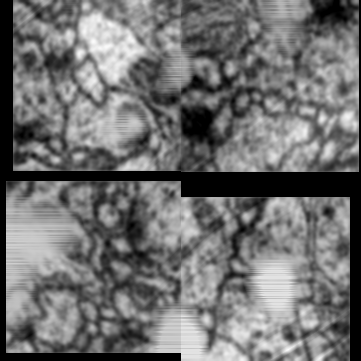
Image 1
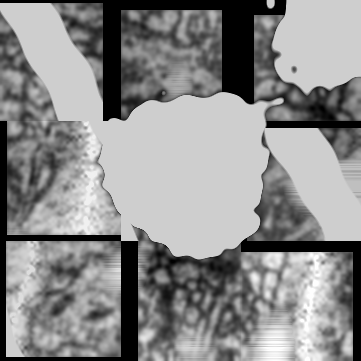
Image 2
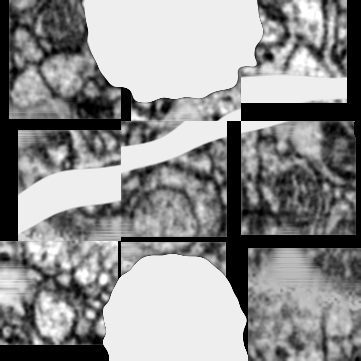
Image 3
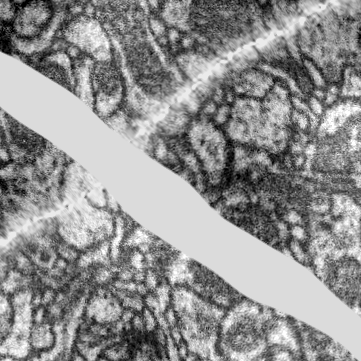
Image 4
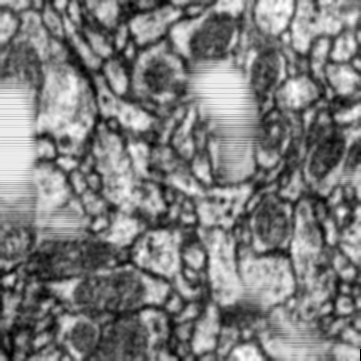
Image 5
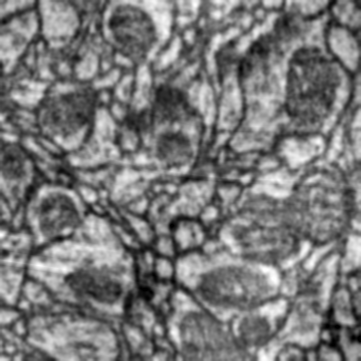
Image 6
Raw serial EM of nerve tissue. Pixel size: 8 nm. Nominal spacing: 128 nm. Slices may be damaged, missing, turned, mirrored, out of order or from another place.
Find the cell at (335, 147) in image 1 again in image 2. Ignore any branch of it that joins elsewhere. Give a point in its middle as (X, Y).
(160, 276)

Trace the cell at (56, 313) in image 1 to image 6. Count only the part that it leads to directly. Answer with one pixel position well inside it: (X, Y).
(77, 340)

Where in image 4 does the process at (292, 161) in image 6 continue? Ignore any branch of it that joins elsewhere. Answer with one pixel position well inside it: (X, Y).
(356, 85)

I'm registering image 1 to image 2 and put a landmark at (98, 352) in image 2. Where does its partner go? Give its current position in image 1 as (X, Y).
(20, 153)

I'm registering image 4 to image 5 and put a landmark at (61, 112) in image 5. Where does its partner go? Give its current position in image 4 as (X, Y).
(333, 62)

